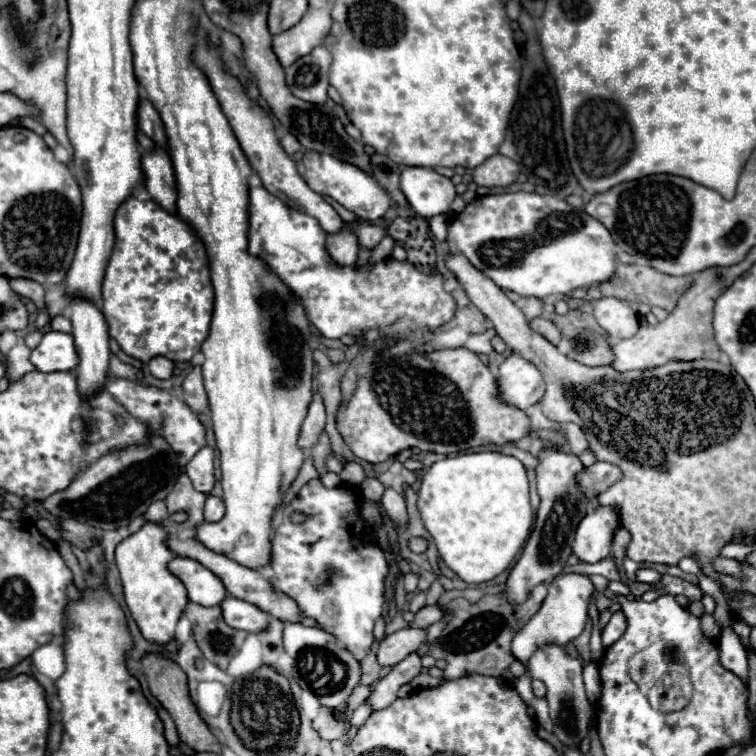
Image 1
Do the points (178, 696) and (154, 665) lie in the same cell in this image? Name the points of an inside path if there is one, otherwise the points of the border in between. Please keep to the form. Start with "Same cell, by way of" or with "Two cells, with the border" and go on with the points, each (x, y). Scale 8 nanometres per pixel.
Same cell, by way of (171, 677)

